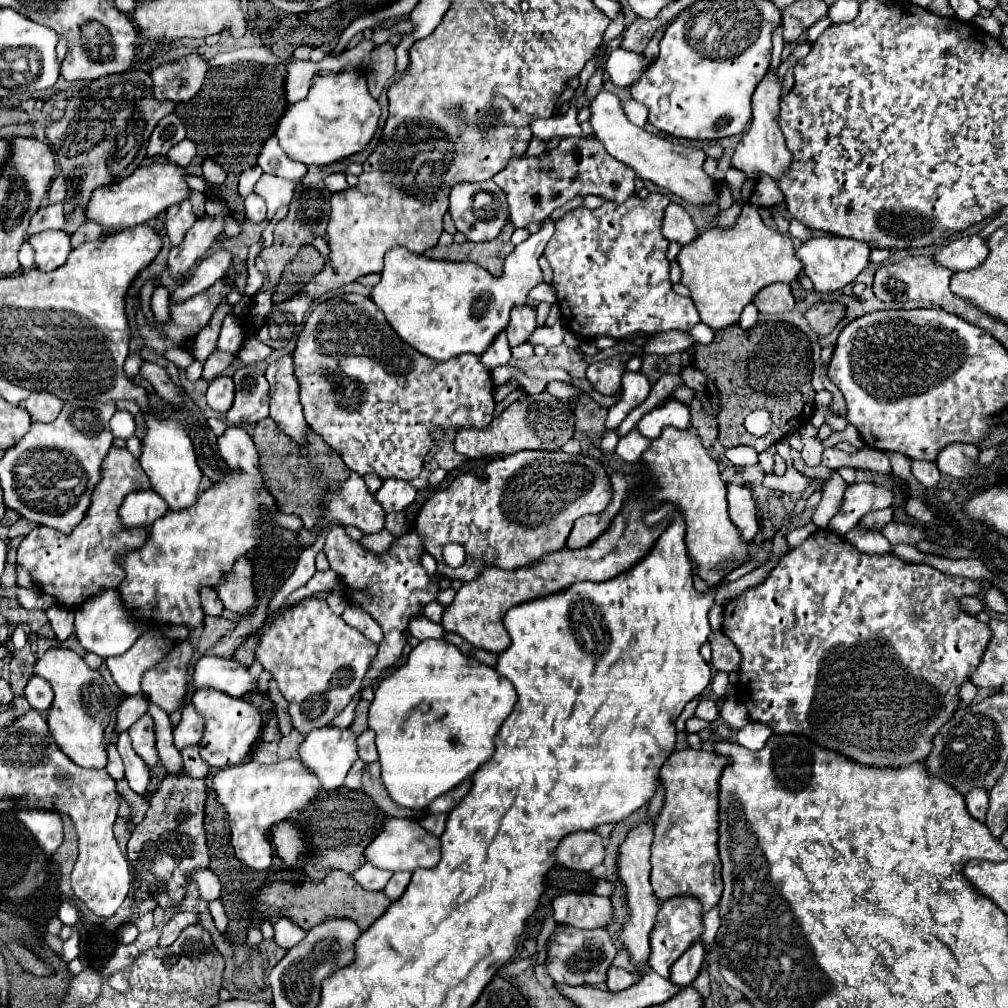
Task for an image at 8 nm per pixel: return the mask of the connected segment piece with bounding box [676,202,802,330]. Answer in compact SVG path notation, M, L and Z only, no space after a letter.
M744 204L742 206L742 214L738 216L738 220L734 222L734 226L730 228L712 228L706 230L704 234L700 234L696 238L696 242L690 242L686 246L682 246L680 254L676 256L676 262L682 268L682 284L690 290L690 298L694 300L694 306L700 306L700 320L704 324L708 324L712 330L720 330L726 328L730 324L736 324L740 320L740 312L742 308L752 302L754 294L774 282L792 282L798 278L798 274L802 272L802 262L794 256L794 246L788 234L780 234L770 230L762 218L756 206L752 204Z

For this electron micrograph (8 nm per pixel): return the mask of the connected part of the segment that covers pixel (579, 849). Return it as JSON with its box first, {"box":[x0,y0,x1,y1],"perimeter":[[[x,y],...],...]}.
{"box":[556,830,604,872],"perimeter":[[[588,830],[588,832],[572,832],[562,838],[562,844],[556,848],[556,862],[560,866],[588,872],[596,864],[604,860],[604,844],[602,838]]]}

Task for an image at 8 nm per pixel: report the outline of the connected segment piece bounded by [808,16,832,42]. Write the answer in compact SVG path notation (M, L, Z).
M824 16L824 18L820 18L814 26L810 26L810 28L808 28L808 42L814 42L830 24L832 24L830 16Z

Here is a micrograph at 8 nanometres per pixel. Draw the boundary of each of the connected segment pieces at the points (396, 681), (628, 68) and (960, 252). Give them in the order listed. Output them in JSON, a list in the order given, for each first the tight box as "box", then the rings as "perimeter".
[{"box":[368,640,516,810],"perimeter":[[[422,640],[412,648],[406,664],[382,678],[368,714],[368,726],[376,732],[376,748],[382,764],[382,782],[390,798],[404,806],[424,810],[432,800],[470,778],[494,754],[494,738],[516,704],[516,690],[494,668],[464,656],[446,640]]]},{"box":[604,48,648,86],"perimeter":[[[614,48],[608,54],[604,68],[614,86],[630,86],[648,68],[648,60],[644,58],[644,54],[626,48]]]},{"box":[930,234,988,272],"perimeter":[[[974,234],[974,236],[964,236],[950,242],[942,250],[934,252],[930,258],[938,266],[952,268],[952,272],[960,272],[960,270],[978,268],[986,260],[986,256],[988,256],[986,240]]]}]

